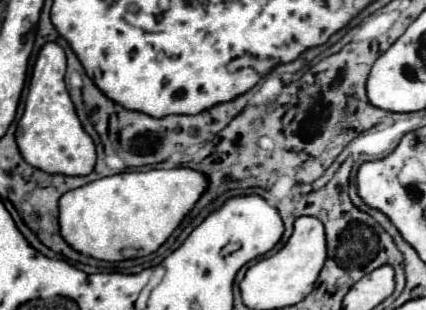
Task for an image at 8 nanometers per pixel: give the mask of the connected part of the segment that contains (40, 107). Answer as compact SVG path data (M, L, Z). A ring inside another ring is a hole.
M46 43L32 71L26 109L16 127L16 143L22 157L46 173L62 175L88 175L96 163L96 147L92 137L82 129L82 123L76 115L74 103L66 91L64 83L66 73L66 55L58 43Z

